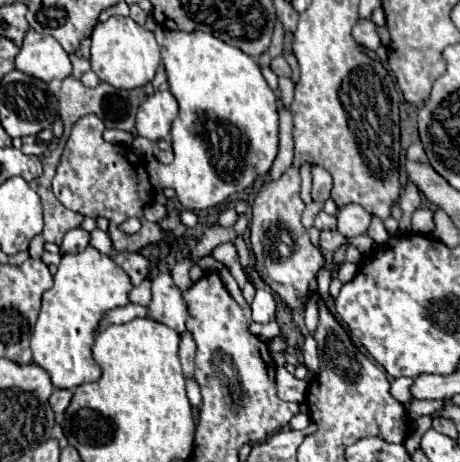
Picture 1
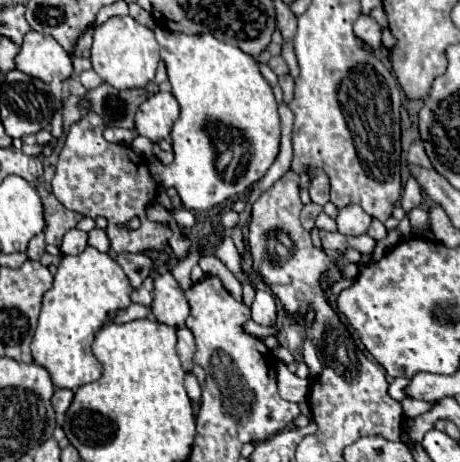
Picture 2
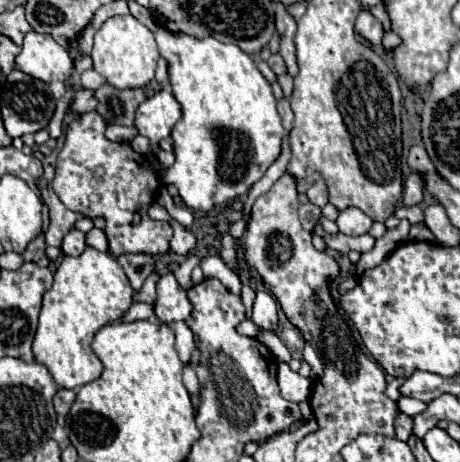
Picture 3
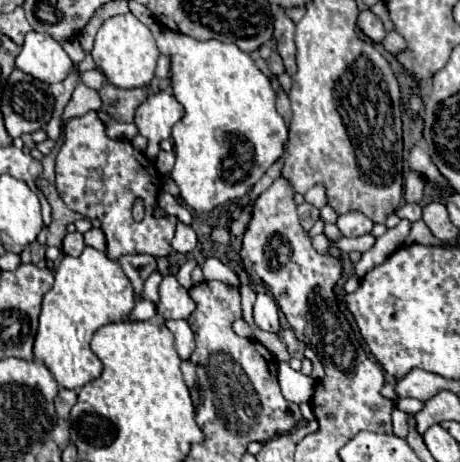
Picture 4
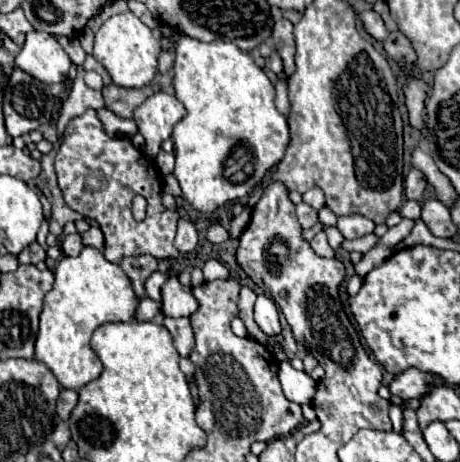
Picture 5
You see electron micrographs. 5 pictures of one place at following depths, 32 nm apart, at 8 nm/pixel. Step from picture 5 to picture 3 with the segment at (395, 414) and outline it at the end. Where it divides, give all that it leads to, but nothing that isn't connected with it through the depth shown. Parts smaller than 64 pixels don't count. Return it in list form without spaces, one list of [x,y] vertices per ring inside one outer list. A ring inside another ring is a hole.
[[[399,411],[395,421],[396,437],[406,442],[410,437],[412,428],[413,428],[413,419]]]

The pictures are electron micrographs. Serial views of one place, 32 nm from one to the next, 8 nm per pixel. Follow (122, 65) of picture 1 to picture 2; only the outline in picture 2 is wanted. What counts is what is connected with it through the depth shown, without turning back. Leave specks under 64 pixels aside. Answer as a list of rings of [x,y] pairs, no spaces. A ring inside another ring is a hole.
[[[114,16],[94,30],[90,60],[92,68],[102,76],[102,80],[114,88],[144,88],[150,80],[154,80],[156,74],[160,60],[158,42],[154,40],[154,32],[138,24],[132,16]]]

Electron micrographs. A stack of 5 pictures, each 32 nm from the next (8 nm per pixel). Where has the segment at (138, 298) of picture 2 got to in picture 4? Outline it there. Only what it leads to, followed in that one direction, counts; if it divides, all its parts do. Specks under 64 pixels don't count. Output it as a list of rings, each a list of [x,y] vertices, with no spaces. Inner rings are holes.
[[[152,272],[152,274],[150,274],[150,278],[148,278],[148,280],[146,280],[146,284],[144,284],[142,298],[152,300],[152,302],[160,300],[160,296],[158,296],[158,286],[160,286],[160,280],[162,280],[162,274],[160,274],[160,272]]]

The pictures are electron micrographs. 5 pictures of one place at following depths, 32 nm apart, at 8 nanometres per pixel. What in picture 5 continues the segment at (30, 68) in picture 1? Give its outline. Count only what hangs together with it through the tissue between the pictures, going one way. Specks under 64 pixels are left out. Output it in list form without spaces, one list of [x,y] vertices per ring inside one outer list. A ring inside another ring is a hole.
[[[28,32],[24,46],[16,56],[16,66],[44,84],[56,84],[68,76],[72,62],[54,36],[46,32]]]

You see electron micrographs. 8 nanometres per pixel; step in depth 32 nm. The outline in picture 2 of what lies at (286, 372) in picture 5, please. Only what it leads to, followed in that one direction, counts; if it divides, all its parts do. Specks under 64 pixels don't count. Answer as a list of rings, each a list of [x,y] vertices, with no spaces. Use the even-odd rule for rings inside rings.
[[[284,362],[278,364],[278,390],[280,390],[280,396],[284,400],[306,402],[308,400],[308,388],[310,388],[308,378],[300,378],[294,372],[290,372]]]

